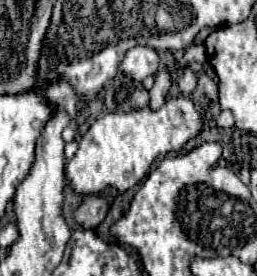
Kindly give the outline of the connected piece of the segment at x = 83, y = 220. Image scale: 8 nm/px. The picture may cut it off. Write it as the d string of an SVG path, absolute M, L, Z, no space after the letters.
M89 194L83 198L81 206L75 210L75 218L77 224L83 228L91 228L95 230L107 216L111 208L111 202L105 196L97 196L97 194Z

